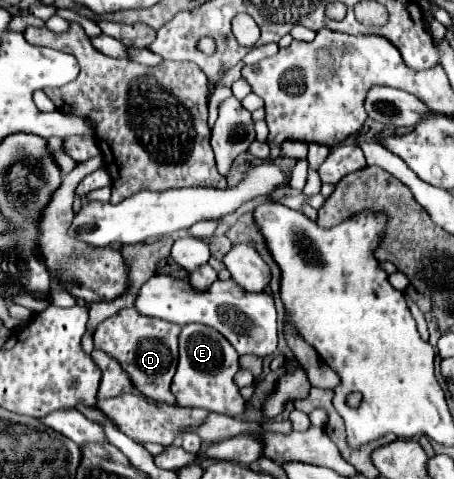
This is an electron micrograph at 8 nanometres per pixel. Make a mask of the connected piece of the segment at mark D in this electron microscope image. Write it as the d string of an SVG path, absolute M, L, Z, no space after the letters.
M133 306L133 308L123 308L115 316L101 322L97 332L93 334L93 340L95 340L95 348L117 358L117 362L123 366L123 370L129 374L129 378L133 380L133 384L143 396L157 402L175 404L175 398L169 386L177 368L179 332L181 332L181 326L151 318L151 316L141 316Z

